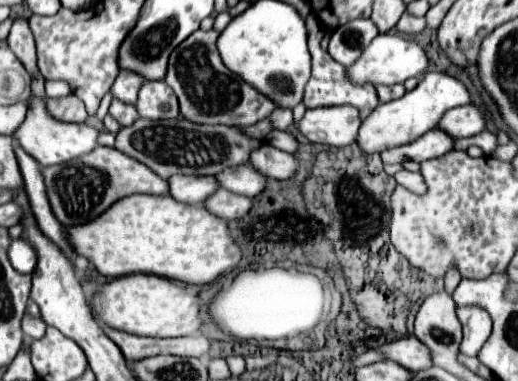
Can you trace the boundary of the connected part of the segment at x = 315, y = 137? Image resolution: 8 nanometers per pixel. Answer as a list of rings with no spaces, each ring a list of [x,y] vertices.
[[[352,105],[316,107],[304,113],[298,129],[312,143],[346,147],[356,141],[360,123],[360,111]]]

